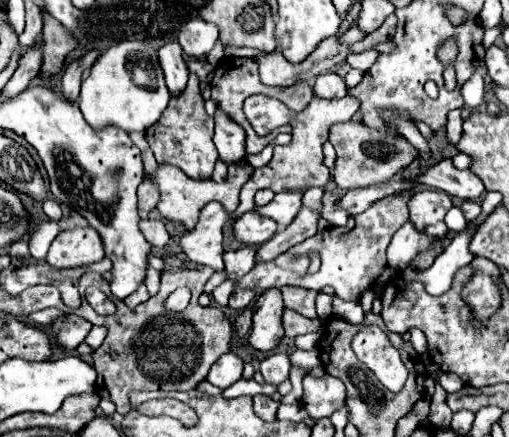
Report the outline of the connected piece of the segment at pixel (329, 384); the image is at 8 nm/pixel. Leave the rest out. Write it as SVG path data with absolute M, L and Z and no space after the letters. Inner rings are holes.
M325 374L323 378L305 376L303 378L303 398L301 406L309 412L311 418L319 420L331 416L335 410L346 403L346 388L341 380Z

